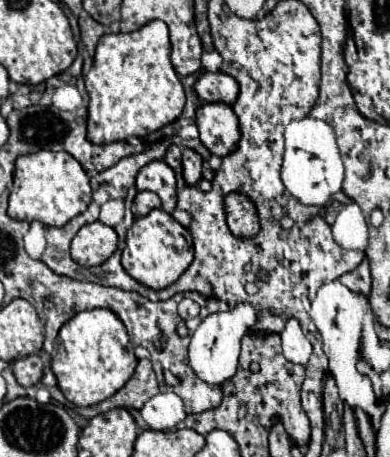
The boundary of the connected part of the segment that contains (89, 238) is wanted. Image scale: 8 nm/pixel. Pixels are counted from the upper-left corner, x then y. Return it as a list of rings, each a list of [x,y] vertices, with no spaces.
[[[101,221],[83,225],[71,241],[73,261],[85,267],[101,265],[113,255],[115,249],[117,249],[117,233],[115,229],[103,225]]]

